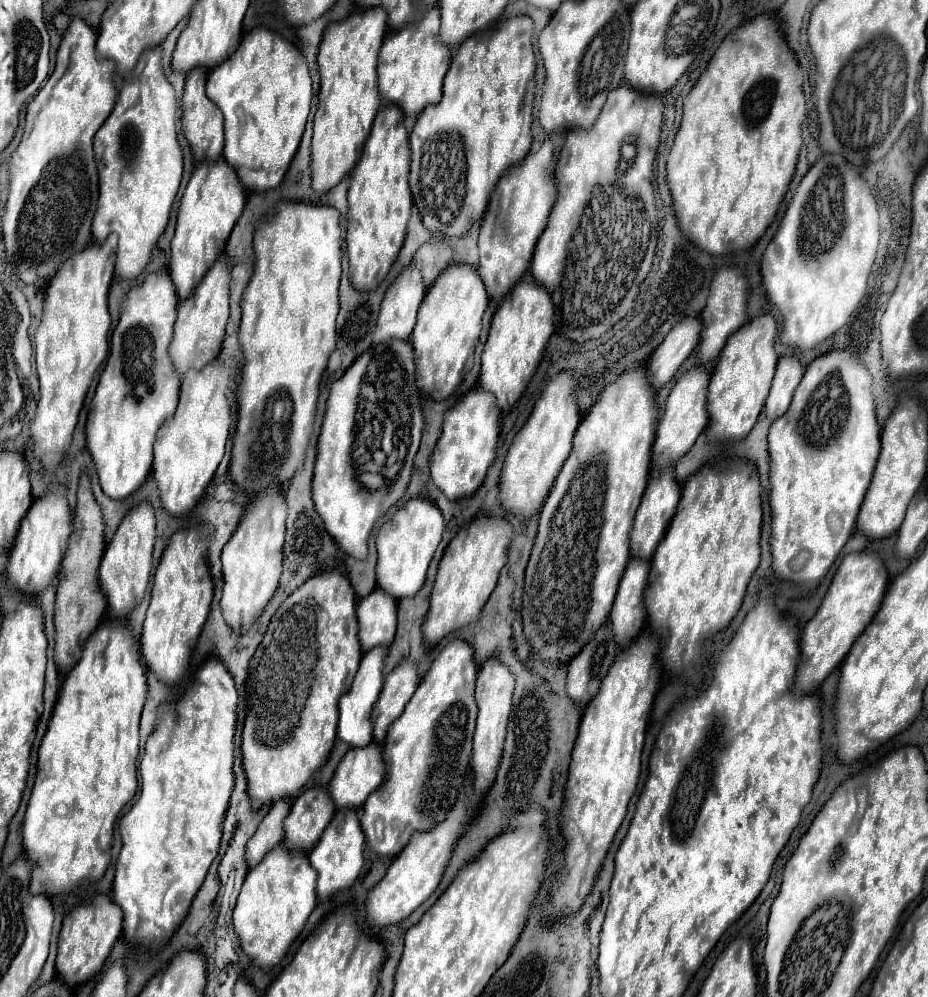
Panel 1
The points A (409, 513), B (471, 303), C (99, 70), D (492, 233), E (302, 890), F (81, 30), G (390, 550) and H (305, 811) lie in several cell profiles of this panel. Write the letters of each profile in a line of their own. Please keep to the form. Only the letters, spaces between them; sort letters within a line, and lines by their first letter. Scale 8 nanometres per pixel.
A G
B
C F
D
E
H

